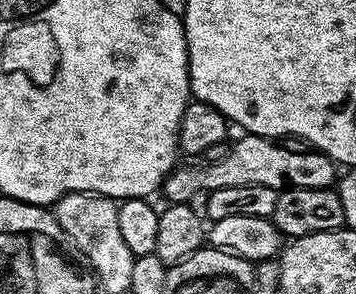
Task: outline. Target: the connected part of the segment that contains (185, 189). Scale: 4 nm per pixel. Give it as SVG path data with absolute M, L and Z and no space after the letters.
M241 134L237 141L234 139L229 144L229 152L222 160L202 163L202 168L196 172L193 168L184 168L178 166L169 173L168 178L161 183L159 189L160 195L166 196L166 201L169 204L184 204L192 201L193 195L200 188L205 188L206 193L214 192L215 190L223 190L223 186L271 186L278 190L287 188L333 188L339 180L339 168L333 159L324 152L316 150L305 150L309 152L296 152L293 148L284 148L284 143L278 142L273 138L262 138L260 136L251 136Z

